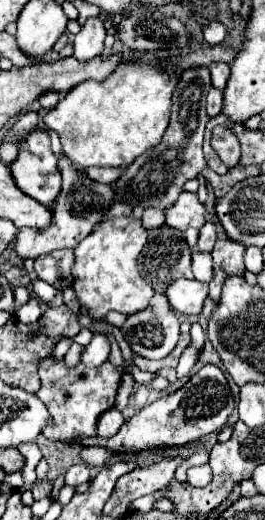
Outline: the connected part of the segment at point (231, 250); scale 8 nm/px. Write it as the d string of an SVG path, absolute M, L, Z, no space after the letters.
M208 188L208 200L204 204L206 204L216 228L218 228L218 240L212 250L214 278L210 280L210 296L218 302L226 276L230 276L230 274L242 276L244 274L244 262L242 262L244 248L242 248L242 244L234 244L234 240L230 240L226 236L226 232L222 232L222 226L218 224L218 216L214 216L214 200L216 200L216 196L214 196L212 188Z

